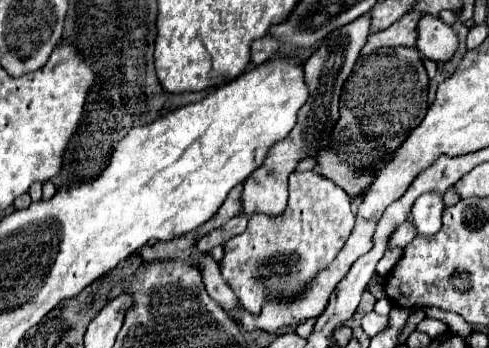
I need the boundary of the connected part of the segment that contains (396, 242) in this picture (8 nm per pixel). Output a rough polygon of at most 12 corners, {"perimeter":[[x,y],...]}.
{"perimeter":[[410,222],[388,240],[388,248],[404,248],[414,238]]}

